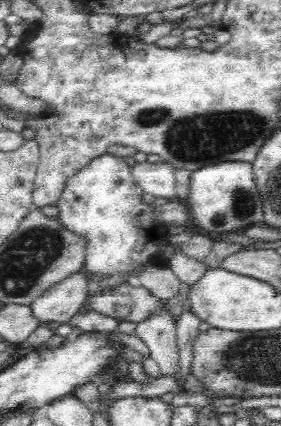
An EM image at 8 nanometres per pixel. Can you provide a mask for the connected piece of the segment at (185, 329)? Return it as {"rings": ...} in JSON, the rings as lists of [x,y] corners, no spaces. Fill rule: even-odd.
{"rings":[[[184,307],[184,311],[174,321],[176,332],[176,343],[179,353],[179,377],[185,379],[191,373],[190,361],[192,361],[192,343],[200,332],[198,328],[201,319],[191,310],[191,307]]]}

